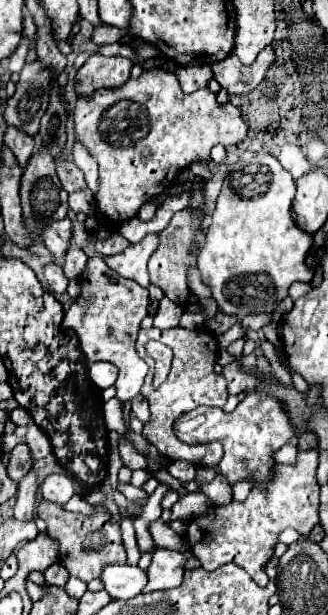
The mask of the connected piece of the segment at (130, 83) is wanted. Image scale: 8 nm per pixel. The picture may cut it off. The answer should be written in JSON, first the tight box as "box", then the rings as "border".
{"box":[75,68,249,222],"border":[[[151,68],[145,70],[137,80],[129,78],[119,88],[101,88],[89,100],[79,98],[75,108],[75,136],[89,150],[89,154],[99,164],[99,192],[97,208],[109,220],[123,222],[137,216],[139,206],[147,200],[155,200],[167,192],[167,188],[177,180],[179,172],[203,162],[211,174],[219,170],[219,164],[211,160],[211,148],[215,144],[233,146],[247,138],[249,124],[239,106],[217,104],[215,94],[209,88],[201,88],[193,94],[185,94],[173,72]]]}

